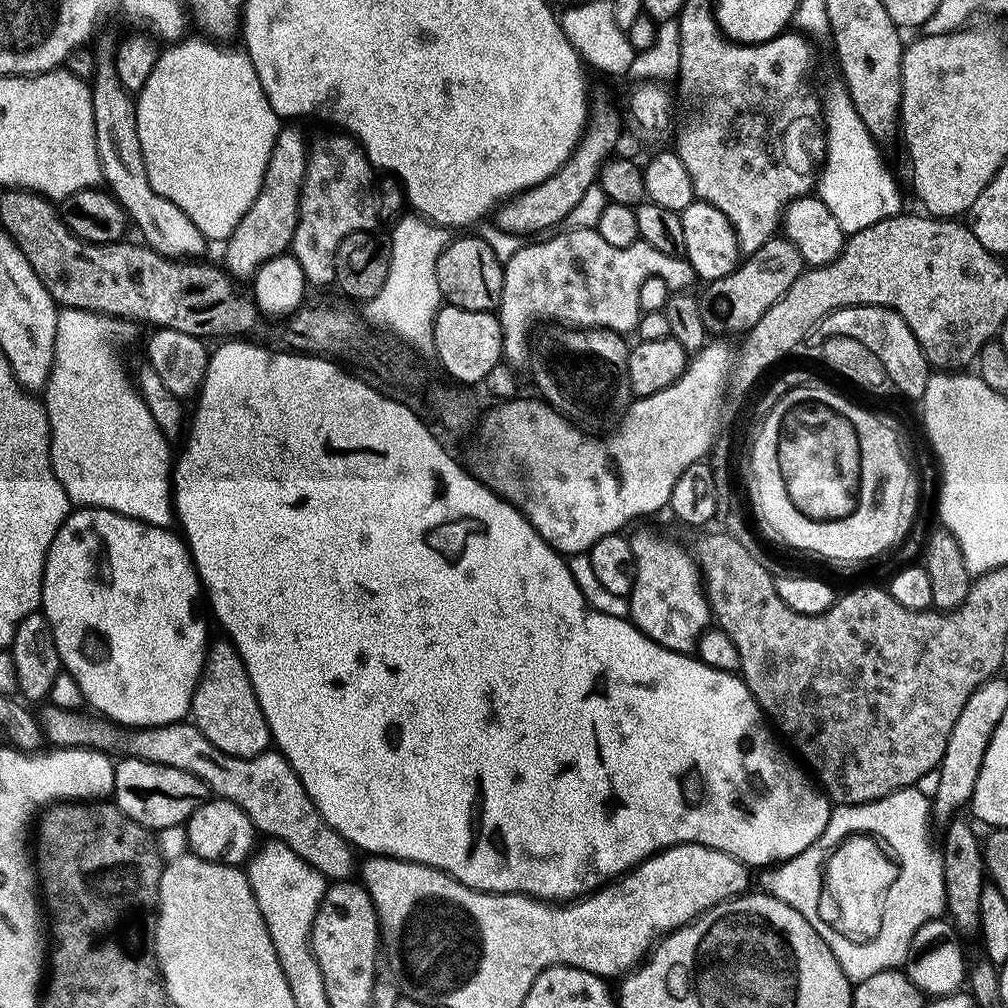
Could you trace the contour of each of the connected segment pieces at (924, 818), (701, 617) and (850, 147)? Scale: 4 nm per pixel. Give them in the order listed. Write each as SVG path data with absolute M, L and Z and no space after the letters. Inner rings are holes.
M913 786L903 788L894 794L890 794L881 800L875 800L869 804L850 804L847 806L836 806L831 809L828 817L828 828L824 832L829 842L843 842L850 838L858 838L865 836L868 840L872 840L886 856L887 864L894 864L894 876L892 876L892 886L884 888L878 896L878 914L880 914L880 936L874 940L874 946L868 946L868 938L866 936L858 936L852 938L852 930L850 936L842 936L838 932L834 932L834 910L829 910L824 918L816 918L814 930L826 928L832 934L836 934L834 942L838 944L830 946L830 950L834 954L834 958L838 958L838 966L842 966L842 970L848 975L849 980L859 982L870 978L874 974L878 974L882 970L890 970L891 968L899 969L901 965L908 959L908 951L912 945L914 934L918 934L918 928L927 920L937 919L945 911L944 899L946 898L946 890L944 889L944 879L940 873L940 852L932 845L932 836L928 833L928 820L930 821L930 800L926 795L920 793L919 787ZM882 930L886 930L884 934L888 936L886 940L882 938Z
M644 528L631 533L634 586L628 598L628 616L637 630L671 652L695 653L696 643L709 627L712 610L693 553L680 544Z
M843 86L832 88L822 100L824 109L824 130L828 138L828 149L824 151L824 163L818 172L818 195L822 202L826 202L826 210L834 214L838 226L846 234L865 230L866 227L881 222L882 219L890 218L902 212L900 206L900 188L896 185L894 177L888 173L884 160L880 157L881 145L866 130L866 122L854 110L854 102L848 97L848 89Z

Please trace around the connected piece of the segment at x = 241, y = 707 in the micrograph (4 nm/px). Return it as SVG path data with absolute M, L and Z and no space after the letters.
M220 638L217 644L215 641L204 657L204 668L192 695L190 720L218 750L234 758L254 758L269 751L273 743L272 731L268 729L262 706L258 706L250 674L246 674L238 650L227 638Z

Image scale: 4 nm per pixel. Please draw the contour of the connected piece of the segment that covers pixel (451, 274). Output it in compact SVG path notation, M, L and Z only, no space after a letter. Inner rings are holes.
M460 234L457 238L449 239L448 245L442 250L442 254L438 258L436 263L436 277L438 278L438 290L440 291L440 298L444 304L453 304L454 306L462 306L462 310L482 310L483 312L491 312L499 309L500 299L502 298L502 282L504 281L504 266L500 262L498 257L495 256L494 250L488 244L487 239L483 235L481 236L464 236L468 234Z

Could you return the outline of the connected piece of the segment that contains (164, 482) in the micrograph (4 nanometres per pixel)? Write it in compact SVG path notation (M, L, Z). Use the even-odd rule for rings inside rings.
M61 307L58 311L58 334L56 335L56 349L54 350L54 362L52 370L48 375L48 382L42 392L42 403L48 411L48 421L52 437L50 438L50 458L52 459L52 469L62 482L62 490L66 490L69 505L81 508L105 508L114 510L123 516L129 516L135 520L140 520L143 524L153 524L159 528L168 528L174 520L174 507L172 497L172 469L174 467L174 452L171 452L170 441L164 437L164 431L154 422L154 414L146 406L146 402L140 396L139 387L128 377L128 372L124 369L124 364L120 361L120 356L116 353L116 347L124 344L132 336L133 325L129 321L121 320L114 316L105 316L102 312L87 312L81 308Z

